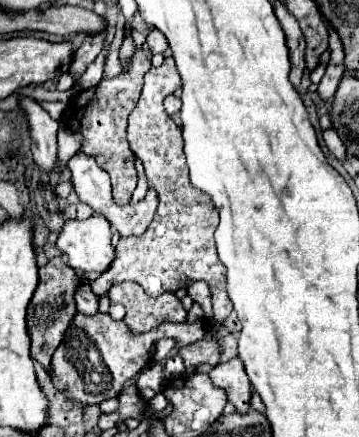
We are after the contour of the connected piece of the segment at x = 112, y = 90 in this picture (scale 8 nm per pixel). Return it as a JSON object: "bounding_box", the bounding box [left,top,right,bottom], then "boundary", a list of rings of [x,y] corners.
{"bounding_box":[62,49,150,205],"boundary":[[[138,49],[132,57],[132,67],[128,73],[120,73],[114,79],[102,79],[96,87],[80,91],[78,97],[68,105],[66,113],[62,115],[62,119],[68,121],[68,125],[72,125],[72,129],[76,129],[78,133],[84,135],[84,145],[82,145],[82,153],[86,155],[94,155],[96,163],[108,171],[110,181],[112,181],[112,197],[118,205],[126,205],[136,189],[136,167],[134,167],[134,153],[128,147],[126,141],[126,127],[128,127],[128,115],[132,113],[142,85],[144,85],[144,75],[150,71],[150,57]]]}

